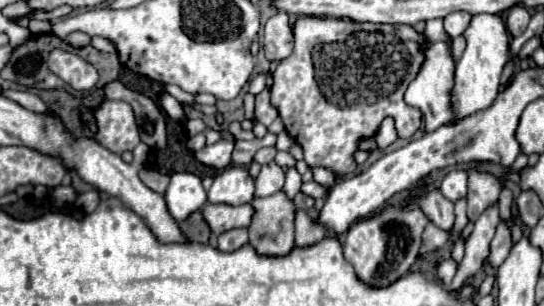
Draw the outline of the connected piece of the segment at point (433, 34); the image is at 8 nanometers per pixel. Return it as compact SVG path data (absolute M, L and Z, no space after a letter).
M431 19L427 21L425 33L431 47L425 49L425 63L417 75L415 81L405 91L405 101L413 107L419 107L425 117L425 131L431 133L439 129L441 125L447 125L447 119L451 119L451 87L453 87L453 75L455 75L455 61L447 47L447 35L443 35L443 19Z

